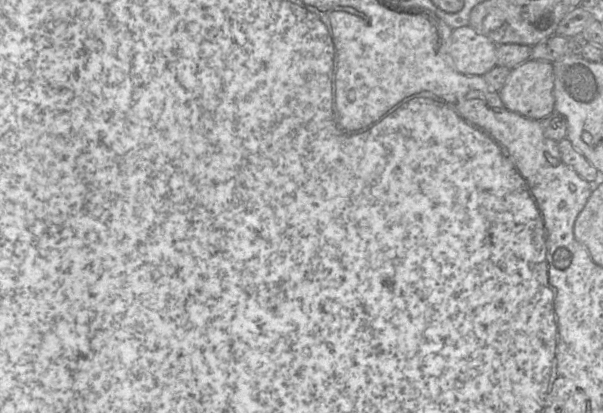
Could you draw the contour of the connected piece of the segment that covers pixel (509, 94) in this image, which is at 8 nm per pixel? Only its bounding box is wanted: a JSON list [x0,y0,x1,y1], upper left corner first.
[499,58,555,120]

